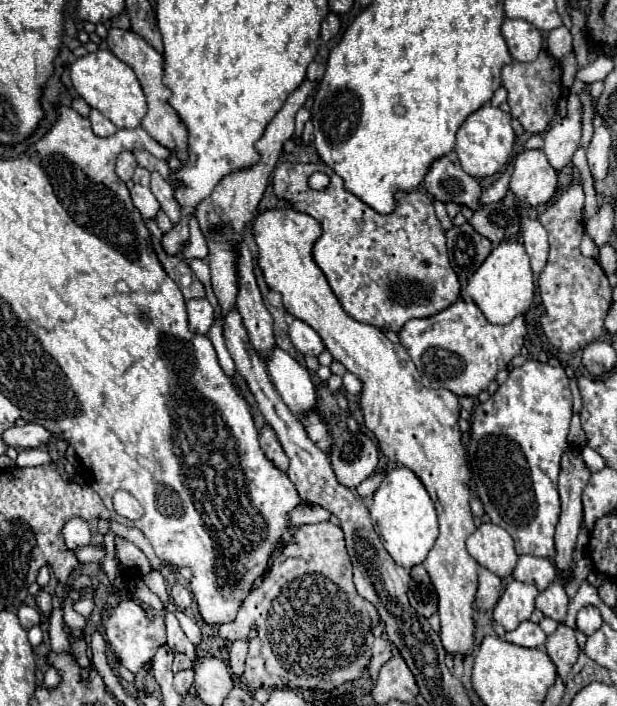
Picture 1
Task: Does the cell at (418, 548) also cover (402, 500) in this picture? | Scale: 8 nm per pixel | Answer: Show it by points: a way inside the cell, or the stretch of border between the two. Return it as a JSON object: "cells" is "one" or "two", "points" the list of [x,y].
{"cells":"one","points":[[401,520]]}

